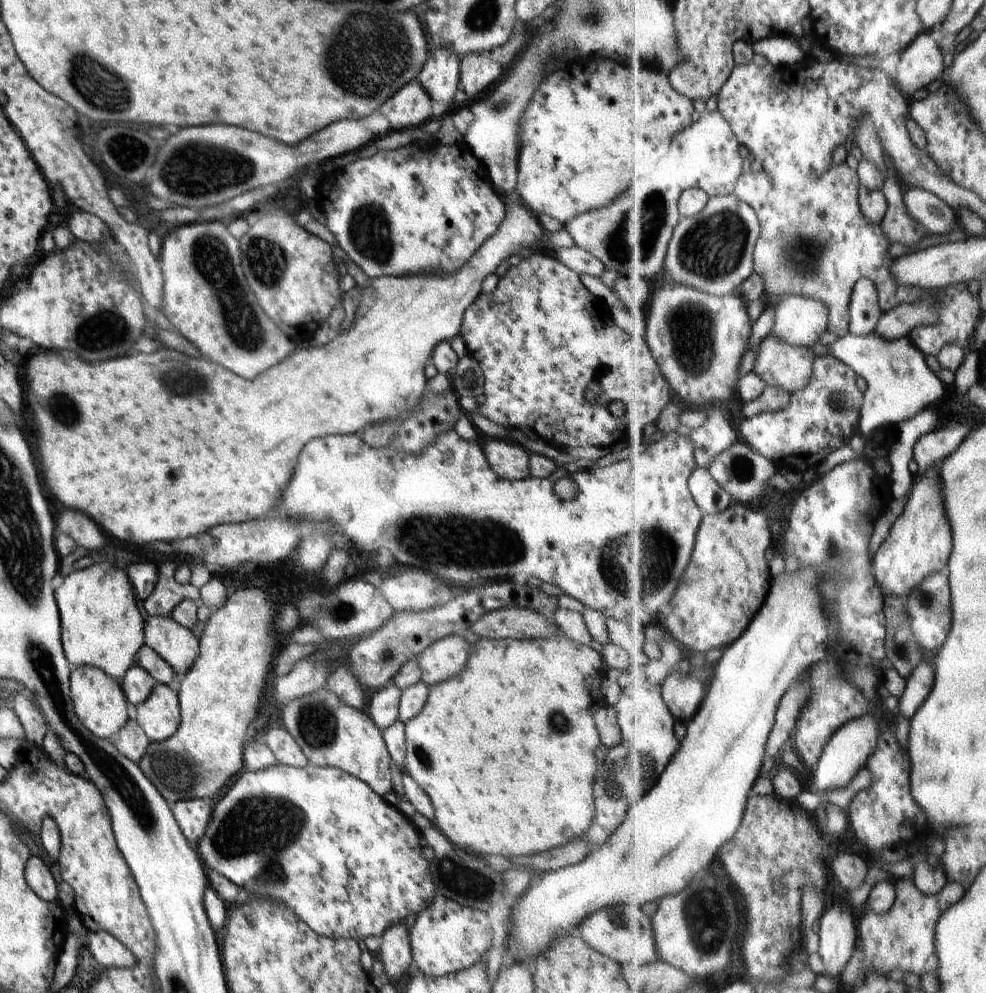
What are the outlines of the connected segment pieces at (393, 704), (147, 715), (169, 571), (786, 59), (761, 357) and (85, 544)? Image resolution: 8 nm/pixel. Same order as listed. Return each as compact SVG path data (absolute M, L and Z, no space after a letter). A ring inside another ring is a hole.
M388 684L370 695L368 716L381 732L398 721L401 692L396 685Z
M156 683L150 696L131 709L131 717L136 719L151 742L162 742L170 738L180 724L179 698L167 684Z
M165 562L157 566L159 576L154 592L143 600L144 610L150 617L171 616L171 610L181 601L188 600L199 603L199 589L189 582L177 580L174 576L179 566L174 562Z
M795 36L770 37L758 42L752 49L765 55L777 67L791 67L807 57L799 38Z
M772 332L762 340L754 370L768 384L781 386L794 394L804 390L812 382L818 357L812 347L794 346L784 342L778 333Z
M64 510L58 518L57 528L64 534L71 536L74 542L86 550L102 550L106 546L106 536L100 528L92 522L82 511Z

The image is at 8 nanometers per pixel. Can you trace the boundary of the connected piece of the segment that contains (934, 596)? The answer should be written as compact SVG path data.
M944 573L926 580L912 595L906 598L909 613L913 618L913 629L916 638L926 650L938 650L947 643L952 630L953 592L950 576Z

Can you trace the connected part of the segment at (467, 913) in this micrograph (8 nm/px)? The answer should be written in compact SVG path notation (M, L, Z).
M436 893L429 908L418 915L409 934L409 943L413 962L424 974L444 977L483 961L485 952L492 946L490 919L484 911L465 907Z

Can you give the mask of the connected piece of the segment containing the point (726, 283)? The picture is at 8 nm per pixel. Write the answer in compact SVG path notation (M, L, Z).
M735 194L712 197L700 214L684 218L676 228L666 264L668 274L674 282L702 288L708 294L739 294L743 284L756 272L755 250L762 236L759 212L750 203Z

